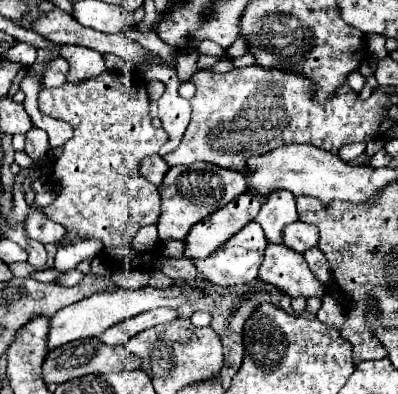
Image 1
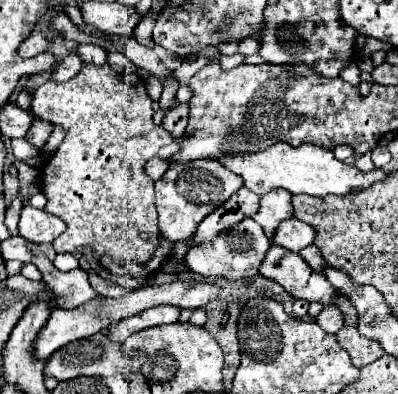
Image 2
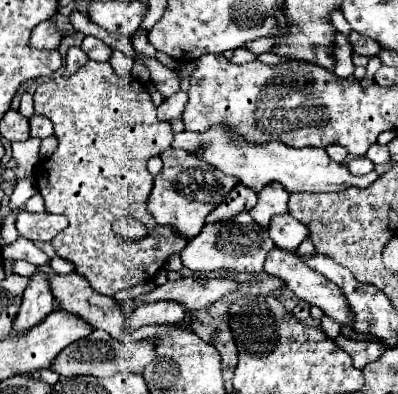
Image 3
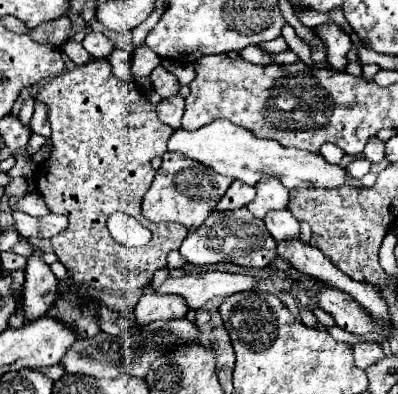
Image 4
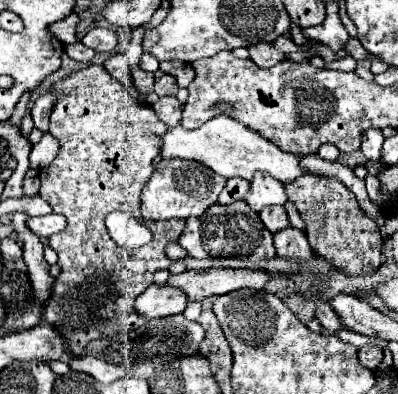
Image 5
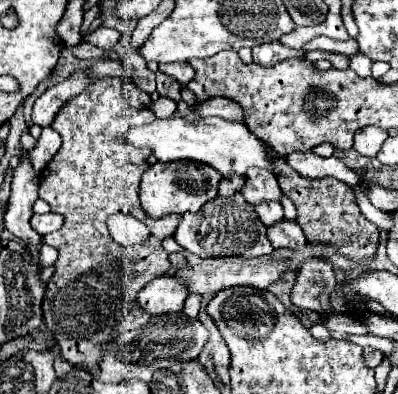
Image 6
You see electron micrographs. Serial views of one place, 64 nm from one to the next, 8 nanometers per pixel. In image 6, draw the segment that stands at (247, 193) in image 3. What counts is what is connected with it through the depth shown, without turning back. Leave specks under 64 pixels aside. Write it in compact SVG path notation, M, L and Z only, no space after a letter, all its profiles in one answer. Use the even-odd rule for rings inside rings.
M224 176L222 182L220 182L220 192L218 192L218 196L220 196L220 198L228 198L228 196L240 192L240 190L244 188L244 184L246 184L246 182L244 182L242 176Z

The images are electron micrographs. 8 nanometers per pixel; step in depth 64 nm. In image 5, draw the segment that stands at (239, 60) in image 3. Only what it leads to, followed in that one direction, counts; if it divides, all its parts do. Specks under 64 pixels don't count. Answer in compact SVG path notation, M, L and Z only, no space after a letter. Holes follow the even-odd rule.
M250 44L248 52L250 52L250 60L260 68L270 68L272 64L278 64L280 60L286 58L286 54L276 50L272 44Z

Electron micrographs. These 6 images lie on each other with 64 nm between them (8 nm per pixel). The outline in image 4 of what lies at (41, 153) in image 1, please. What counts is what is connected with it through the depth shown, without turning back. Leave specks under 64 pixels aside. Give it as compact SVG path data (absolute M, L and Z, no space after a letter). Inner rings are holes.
M36 102L36 110L34 110L34 116L30 120L30 130L34 134L50 138L52 130L50 130L50 124L48 124L48 114L46 114L46 108L40 102Z

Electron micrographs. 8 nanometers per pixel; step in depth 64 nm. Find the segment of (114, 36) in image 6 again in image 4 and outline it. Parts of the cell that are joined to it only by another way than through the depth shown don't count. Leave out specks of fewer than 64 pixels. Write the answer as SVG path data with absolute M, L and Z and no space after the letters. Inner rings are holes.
M88 32L82 46L90 52L92 58L108 58L114 50L114 42L100 32Z

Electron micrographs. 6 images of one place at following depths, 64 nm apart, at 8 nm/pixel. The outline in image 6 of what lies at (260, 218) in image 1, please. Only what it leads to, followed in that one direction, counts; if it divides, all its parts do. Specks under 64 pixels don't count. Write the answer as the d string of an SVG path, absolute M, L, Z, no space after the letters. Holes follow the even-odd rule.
M252 168L252 172L248 172L246 176L242 196L252 206L258 206L262 202L280 202L282 190L278 186L278 176L272 172L264 172L260 168Z

